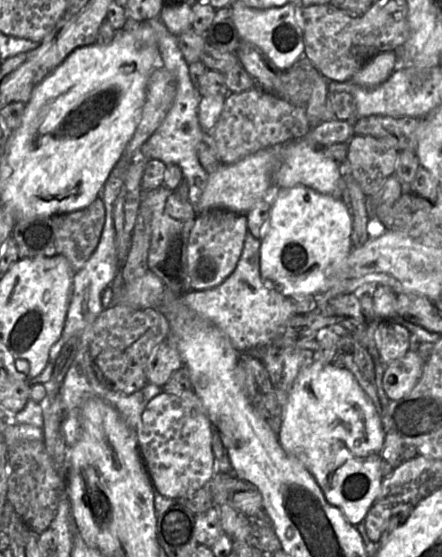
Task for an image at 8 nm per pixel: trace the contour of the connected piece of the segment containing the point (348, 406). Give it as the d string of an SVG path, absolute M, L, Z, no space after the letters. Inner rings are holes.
M313 362L299 372L289 391L278 438L281 446L308 469L326 500L338 507L350 524L355 526L364 520L376 501L383 481L385 433L383 418L347 368Z

